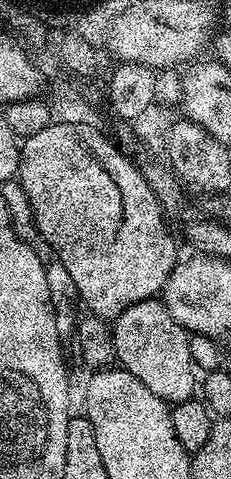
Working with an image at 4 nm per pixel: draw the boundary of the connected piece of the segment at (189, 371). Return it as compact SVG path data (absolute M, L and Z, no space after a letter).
M153 298L134 302L134 306L126 306L126 310L122 310L122 314L114 317L110 327L119 367L134 374L134 378L138 378L138 382L142 382L142 386L146 386L146 390L150 390L150 394L158 394L158 398L162 398L164 403L169 406L181 404L197 395L198 369L190 354L188 345L190 333L181 324L174 322L174 318L166 310L163 299Z

